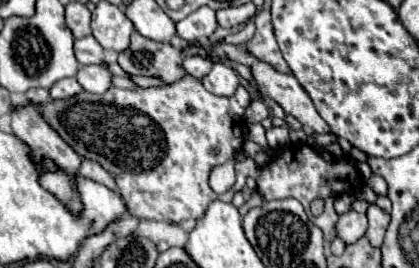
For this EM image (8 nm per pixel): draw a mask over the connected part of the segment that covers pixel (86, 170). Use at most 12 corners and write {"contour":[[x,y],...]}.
{"contour":[[84,160],[78,172],[86,178],[112,188],[118,188],[96,160]]}

